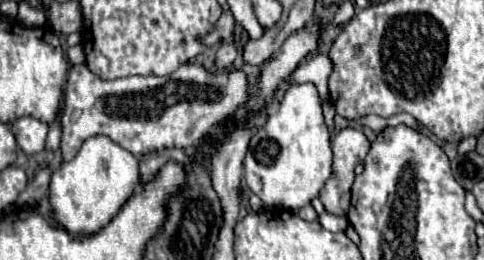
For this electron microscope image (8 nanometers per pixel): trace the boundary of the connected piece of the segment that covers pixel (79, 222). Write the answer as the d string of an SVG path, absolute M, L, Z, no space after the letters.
M91 136L83 142L75 158L63 162L51 176L49 204L51 216L69 232L93 236L105 228L133 196L139 186L139 160L107 136Z

